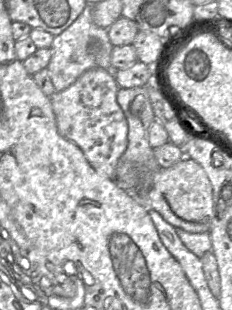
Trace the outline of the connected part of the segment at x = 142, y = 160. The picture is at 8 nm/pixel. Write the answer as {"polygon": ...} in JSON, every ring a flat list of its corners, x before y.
{"polygon":[[146,87,120,88,117,92,117,102,128,123,128,144,118,161,115,181,147,205,147,192,151,189,155,173,160,168,154,156,154,149,149,144,149,127,156,119,152,103]]}

